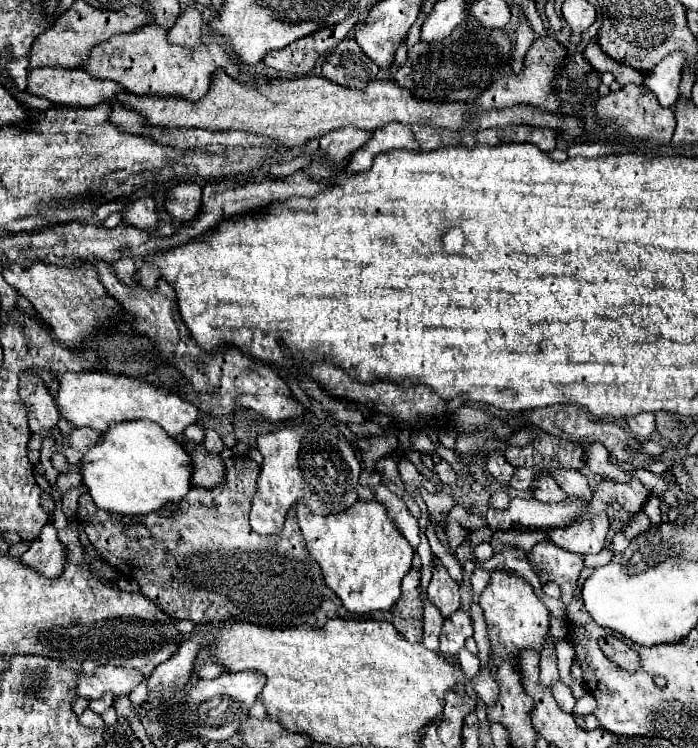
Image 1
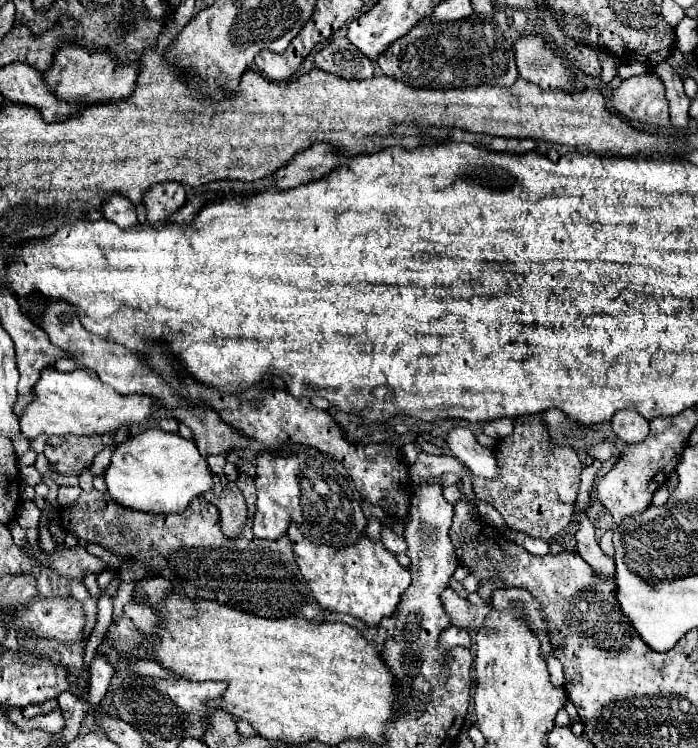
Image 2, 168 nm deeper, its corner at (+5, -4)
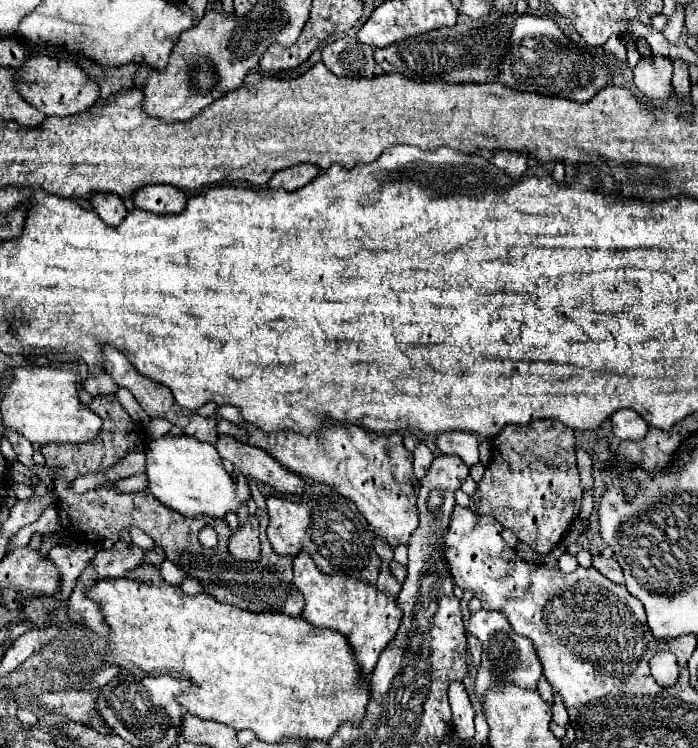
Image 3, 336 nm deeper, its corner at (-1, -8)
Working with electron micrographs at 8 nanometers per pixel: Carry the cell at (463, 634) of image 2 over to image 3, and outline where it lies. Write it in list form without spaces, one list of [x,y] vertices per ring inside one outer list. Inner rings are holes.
[[[467,635],[467,647],[469,647],[469,653],[471,653],[473,665],[479,667],[479,663],[481,663],[481,643],[479,643],[479,639],[475,639],[473,635]]]

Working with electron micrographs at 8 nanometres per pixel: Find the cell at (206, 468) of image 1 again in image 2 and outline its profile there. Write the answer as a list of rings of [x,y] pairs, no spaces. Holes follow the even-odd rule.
[[[229,481],[221,497],[217,497],[213,491],[205,493],[203,497],[219,507],[223,535],[229,539],[235,539],[247,521],[247,505],[245,505],[245,497],[241,495],[239,487]]]

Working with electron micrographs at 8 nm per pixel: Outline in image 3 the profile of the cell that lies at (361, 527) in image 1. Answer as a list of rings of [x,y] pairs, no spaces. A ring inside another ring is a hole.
[[[301,551],[293,559],[293,583],[305,597],[303,619],[315,627],[329,627],[341,631],[357,655],[361,671],[369,675],[379,659],[379,653],[387,647],[387,643],[395,637],[397,627],[401,623],[403,611],[397,607],[397,599],[385,595],[377,585],[365,583],[357,577],[349,575],[327,575],[319,571],[315,561],[307,551]]]

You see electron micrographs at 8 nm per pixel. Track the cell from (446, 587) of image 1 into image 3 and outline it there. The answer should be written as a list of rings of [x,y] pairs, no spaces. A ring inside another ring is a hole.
[[[485,609],[471,613],[467,631],[477,637],[483,645],[483,661],[479,665],[479,673],[475,681],[475,693],[479,695],[479,699],[483,697],[483,691],[495,683],[495,679],[513,679],[515,683],[519,683],[519,687],[537,687],[537,681],[543,675],[543,667],[541,667],[541,661],[537,659],[535,647],[531,639],[521,637],[513,631],[513,627],[509,625],[503,613],[485,611]]]

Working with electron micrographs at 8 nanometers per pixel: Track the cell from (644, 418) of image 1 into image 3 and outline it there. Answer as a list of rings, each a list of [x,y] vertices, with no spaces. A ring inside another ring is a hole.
[[[633,409],[617,411],[615,415],[611,415],[611,423],[615,437],[619,437],[621,441],[641,441],[649,431],[647,421],[643,421],[643,417]]]

